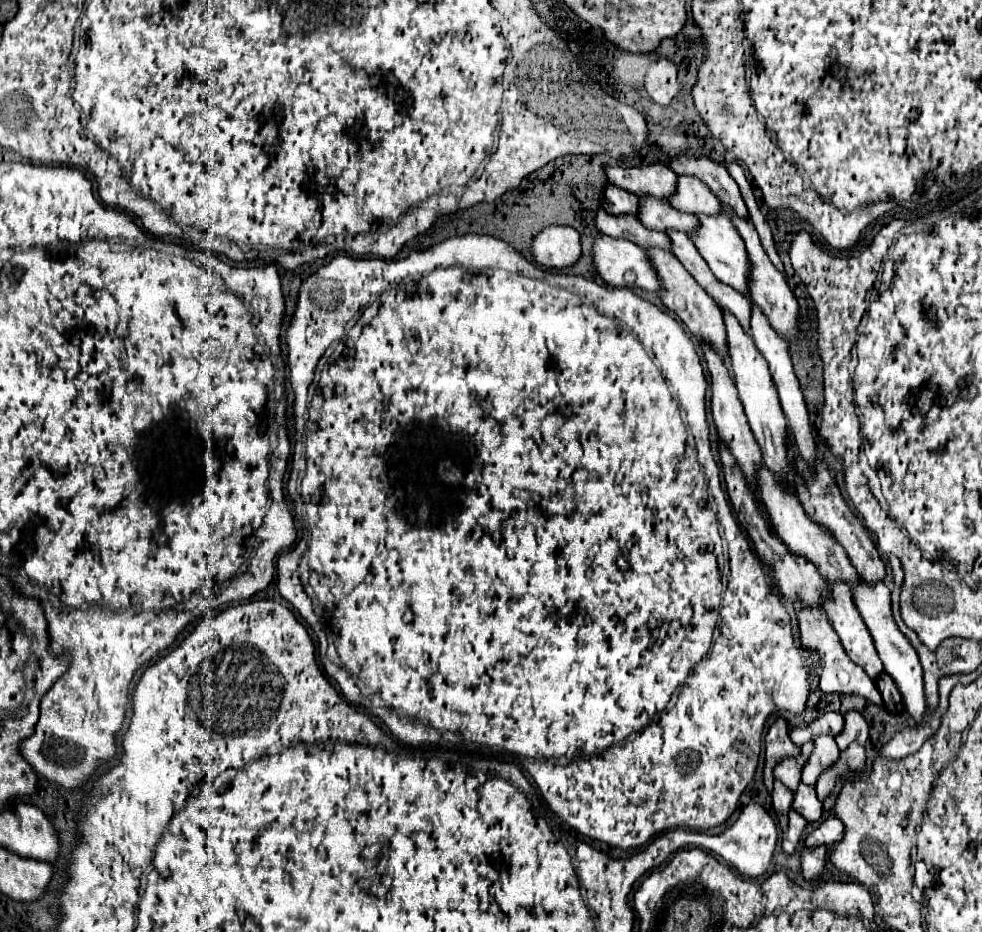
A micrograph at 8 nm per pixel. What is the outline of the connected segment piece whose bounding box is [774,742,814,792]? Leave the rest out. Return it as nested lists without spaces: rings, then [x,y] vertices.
[[[812,742],[806,744],[806,746],[802,746],[802,754],[800,754],[800,756],[796,756],[796,758],[786,758],[786,760],[782,760],[782,762],[774,768],[776,780],[780,780],[780,782],[782,782],[786,788],[790,788],[792,792],[796,792],[798,786],[800,786],[800,782],[802,782],[802,768],[804,768],[804,764],[806,764],[808,758],[810,758],[812,748],[814,748]]]

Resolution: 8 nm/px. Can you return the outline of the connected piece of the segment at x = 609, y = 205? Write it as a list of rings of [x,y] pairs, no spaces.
[[[606,186],[604,190],[604,198],[602,198],[602,208],[608,214],[614,216],[622,216],[622,214],[632,214],[638,216],[640,210],[640,200],[636,194],[630,194],[618,186]]]

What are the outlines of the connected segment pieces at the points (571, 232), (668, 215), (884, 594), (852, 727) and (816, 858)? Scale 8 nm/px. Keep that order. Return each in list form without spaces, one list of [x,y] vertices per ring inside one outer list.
[[[548,226],[534,238],[532,252],[544,268],[574,266],[582,256],[580,232],[572,226]]]
[[[642,196],[640,200],[642,200],[642,216],[638,216],[638,218],[650,230],[658,230],[658,232],[682,230],[682,232],[692,234],[700,226],[698,216],[678,212],[664,200],[648,198],[648,196]]]
[[[860,580],[858,588],[852,588],[852,596],[854,596],[854,602],[858,606],[858,612],[860,616],[864,618],[872,638],[874,638],[874,646],[878,650],[878,656],[884,664],[884,670],[886,674],[892,676],[892,680],[896,682],[902,698],[904,698],[904,704],[906,704],[906,710],[908,714],[920,724],[928,712],[928,704],[926,704],[926,694],[924,694],[924,672],[922,672],[922,664],[918,660],[918,654],[914,650],[914,646],[910,644],[910,640],[900,632],[898,624],[894,622],[894,616],[892,616],[892,606],[890,606],[890,590],[882,584],[876,584],[874,588],[868,588],[868,584],[864,580]]]
[[[848,712],[848,714],[844,714],[844,720],[846,720],[844,730],[842,730],[842,734],[836,738],[838,748],[840,748],[842,752],[846,752],[852,742],[858,742],[860,746],[864,746],[866,740],[868,740],[868,724],[866,724],[866,720],[864,720],[858,712]]]
[[[818,846],[814,850],[806,848],[802,852],[802,874],[808,882],[814,882],[822,876],[824,868],[826,868],[826,862],[828,862],[828,850],[826,846]]]

